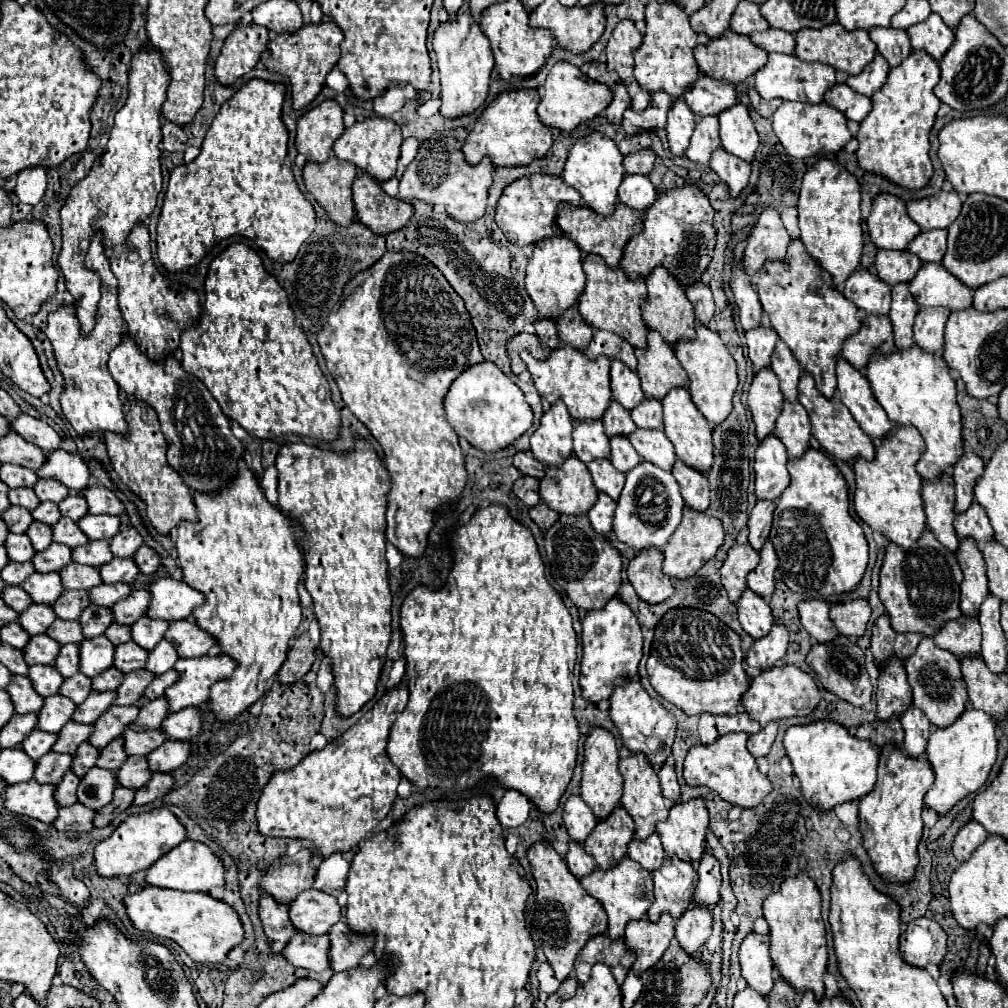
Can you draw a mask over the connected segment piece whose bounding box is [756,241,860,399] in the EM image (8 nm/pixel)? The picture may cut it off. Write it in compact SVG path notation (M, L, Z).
M800 241L790 243L788 259L784 259L784 263L766 263L762 267L756 275L756 291L778 337L790 347L804 371L814 377L816 389L826 399L832 399L836 391L834 369L842 343L860 329L856 307L832 289L832 277L806 255Z

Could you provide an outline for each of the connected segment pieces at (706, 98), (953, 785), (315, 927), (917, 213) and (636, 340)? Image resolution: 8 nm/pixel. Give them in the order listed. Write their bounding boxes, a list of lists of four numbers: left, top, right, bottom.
[[684,75,738,117],[924,707,998,817],[288,889,340,935],[908,191,962,231],[578,255,648,349]]

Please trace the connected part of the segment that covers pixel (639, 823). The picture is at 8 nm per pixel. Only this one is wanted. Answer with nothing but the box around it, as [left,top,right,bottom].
[620,755,668,841]

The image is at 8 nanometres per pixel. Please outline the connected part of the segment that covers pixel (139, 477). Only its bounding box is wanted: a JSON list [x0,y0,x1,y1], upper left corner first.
[104,403,196,535]

